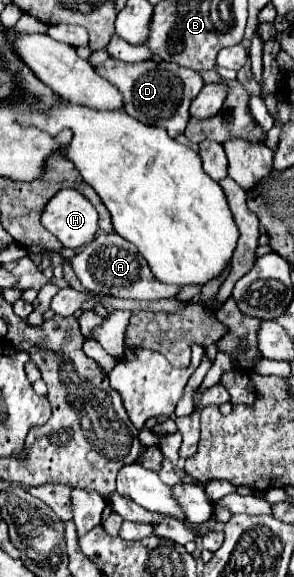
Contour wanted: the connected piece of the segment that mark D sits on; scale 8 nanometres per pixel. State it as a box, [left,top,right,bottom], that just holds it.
[95,58,203,138]

